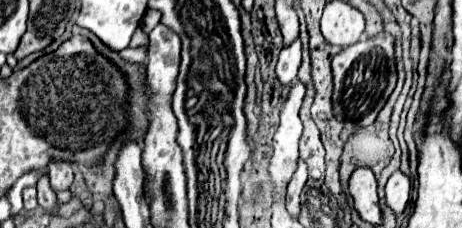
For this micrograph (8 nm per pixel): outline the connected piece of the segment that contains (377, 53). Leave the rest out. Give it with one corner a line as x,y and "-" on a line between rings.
388,33
376,35
366,41
358,41
342,49
332,59
332,77
334,77
334,93
332,93
332,109
338,121
354,123
358,127
368,127
376,121
376,115
388,101
390,93
396,87
396,63
394,63
394,39

